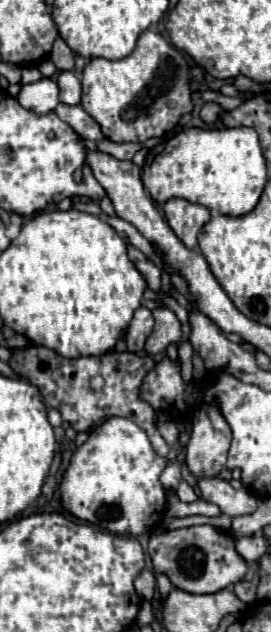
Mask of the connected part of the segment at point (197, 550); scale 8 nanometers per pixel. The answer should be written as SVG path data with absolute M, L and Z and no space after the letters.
M212 525L174 529L154 535L150 537L148 553L152 557L156 573L166 573L174 587L198 595L216 593L230 583L238 583L248 571L246 561L242 561L236 551L236 537Z

